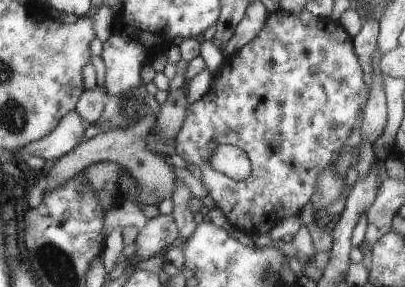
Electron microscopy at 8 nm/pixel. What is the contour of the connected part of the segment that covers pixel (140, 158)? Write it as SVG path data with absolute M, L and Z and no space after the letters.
M144 108L141 117L133 126L126 126L123 130L107 130L84 139L62 155L52 165L45 176L45 192L50 192L65 184L68 179L81 173L83 168L95 162L117 162L136 181L137 189L134 201L148 206L157 206L163 199L171 197L174 190L173 166L164 155L153 153L146 148L155 116L149 108Z

